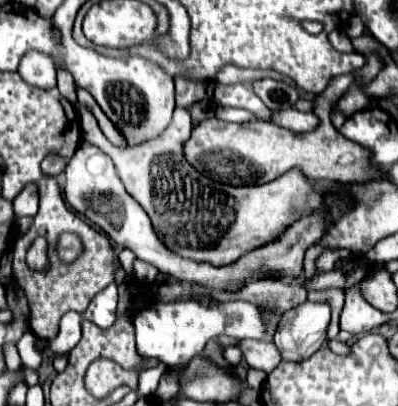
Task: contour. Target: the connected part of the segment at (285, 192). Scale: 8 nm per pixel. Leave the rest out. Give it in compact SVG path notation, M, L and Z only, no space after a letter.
M187 107L175 109L173 121L159 139L127 149L113 147L87 109L79 109L79 125L83 139L97 145L113 159L125 189L145 209L159 239L185 259L211 263L213 267L231 265L247 251L273 241L301 215L323 209L321 193L301 175L299 169L291 169L271 183L249 187L221 185L195 171L183 157L183 141L191 133Z

